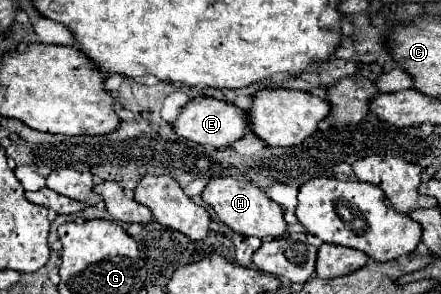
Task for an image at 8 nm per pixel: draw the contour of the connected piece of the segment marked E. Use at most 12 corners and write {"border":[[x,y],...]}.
{"border":[[214,97],[190,99],[172,129],[212,147],[250,133],[246,113]]}

